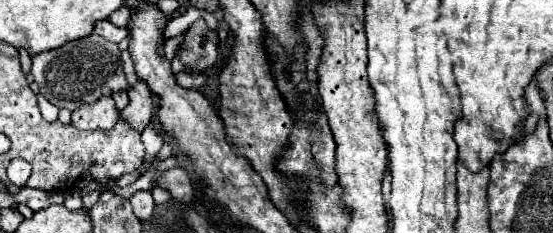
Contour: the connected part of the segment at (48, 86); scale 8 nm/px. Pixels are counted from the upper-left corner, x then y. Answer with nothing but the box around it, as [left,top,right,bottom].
[31,34,127,110]

